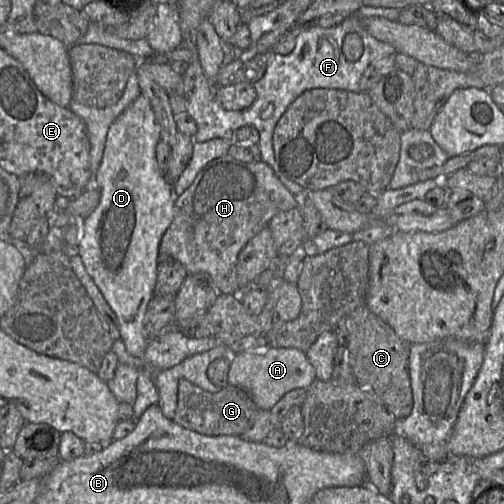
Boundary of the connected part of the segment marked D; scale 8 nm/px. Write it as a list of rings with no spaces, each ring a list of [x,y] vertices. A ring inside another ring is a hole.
[[[142,93],[110,125],[103,157],[94,176],[94,184],[100,191],[100,201],[95,210],[84,220],[84,233],[74,249],[106,302],[115,313],[120,338],[126,350],[136,358],[142,358],[149,338],[145,331],[145,315],[154,296],[159,264],[159,246],[174,216],[175,194],[172,184],[161,173],[156,161],[156,146],[160,141],[160,126],[150,101]]]

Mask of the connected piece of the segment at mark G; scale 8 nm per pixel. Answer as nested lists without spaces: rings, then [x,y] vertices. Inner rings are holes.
[[[181,379],[178,385],[177,408],[172,420],[186,429],[207,436],[241,436],[252,425],[258,411],[258,407],[244,389],[228,385],[219,392],[210,393]]]

